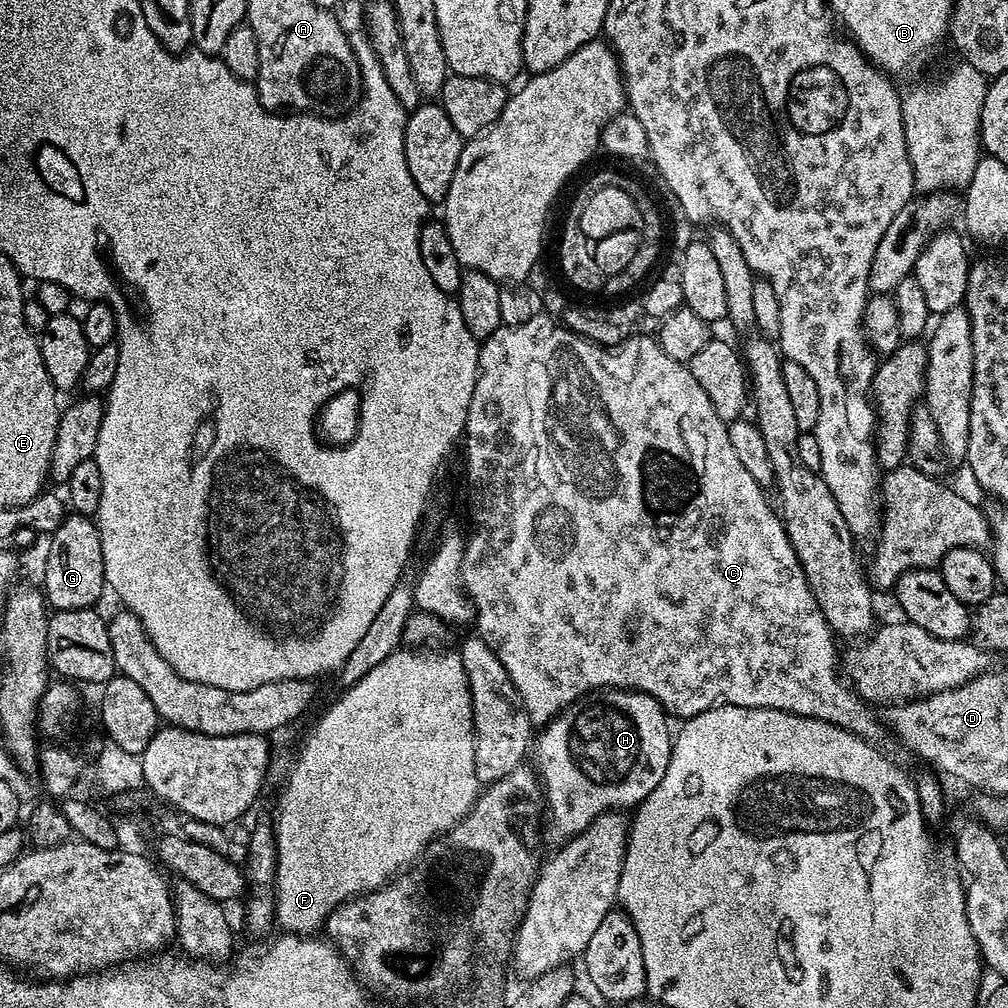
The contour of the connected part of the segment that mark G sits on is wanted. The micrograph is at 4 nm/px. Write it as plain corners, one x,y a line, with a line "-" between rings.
75,514
65,515
62,526
50,534
48,557
44,560
44,599
56,610
82,610
99,605
100,595
106,592
104,579
104,559
102,558
102,538
95,519

